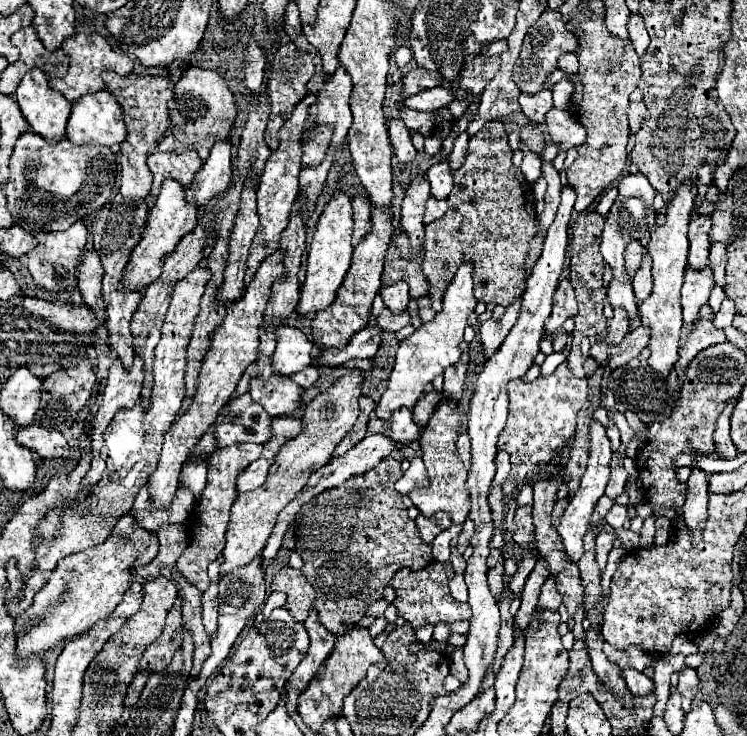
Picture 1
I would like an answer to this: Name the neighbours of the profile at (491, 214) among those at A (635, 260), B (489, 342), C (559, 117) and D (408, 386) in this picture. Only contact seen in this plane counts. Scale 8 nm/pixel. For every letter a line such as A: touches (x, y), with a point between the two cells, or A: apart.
A: apart
B: touches (512, 302)
C: apart
D: touches (453, 278)

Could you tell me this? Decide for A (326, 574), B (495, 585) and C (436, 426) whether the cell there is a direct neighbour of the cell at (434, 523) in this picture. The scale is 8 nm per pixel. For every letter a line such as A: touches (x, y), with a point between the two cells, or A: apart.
A: touches (420, 533)
B: apart
C: touches (436, 513)

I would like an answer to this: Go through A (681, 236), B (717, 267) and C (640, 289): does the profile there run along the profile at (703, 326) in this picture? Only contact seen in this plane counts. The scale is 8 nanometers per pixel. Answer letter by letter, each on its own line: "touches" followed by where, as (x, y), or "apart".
A: touches (677, 357)
B: apart
C: apart

